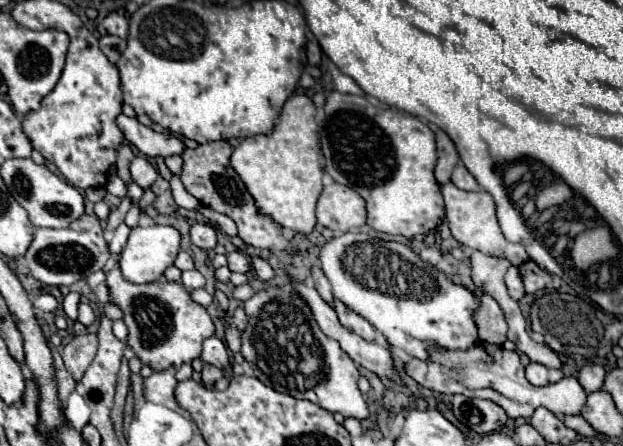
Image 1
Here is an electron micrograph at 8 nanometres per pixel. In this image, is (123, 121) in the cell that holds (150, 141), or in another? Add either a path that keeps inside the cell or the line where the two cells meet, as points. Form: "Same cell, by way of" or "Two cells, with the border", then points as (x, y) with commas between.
Same cell, by way of (143, 143)

